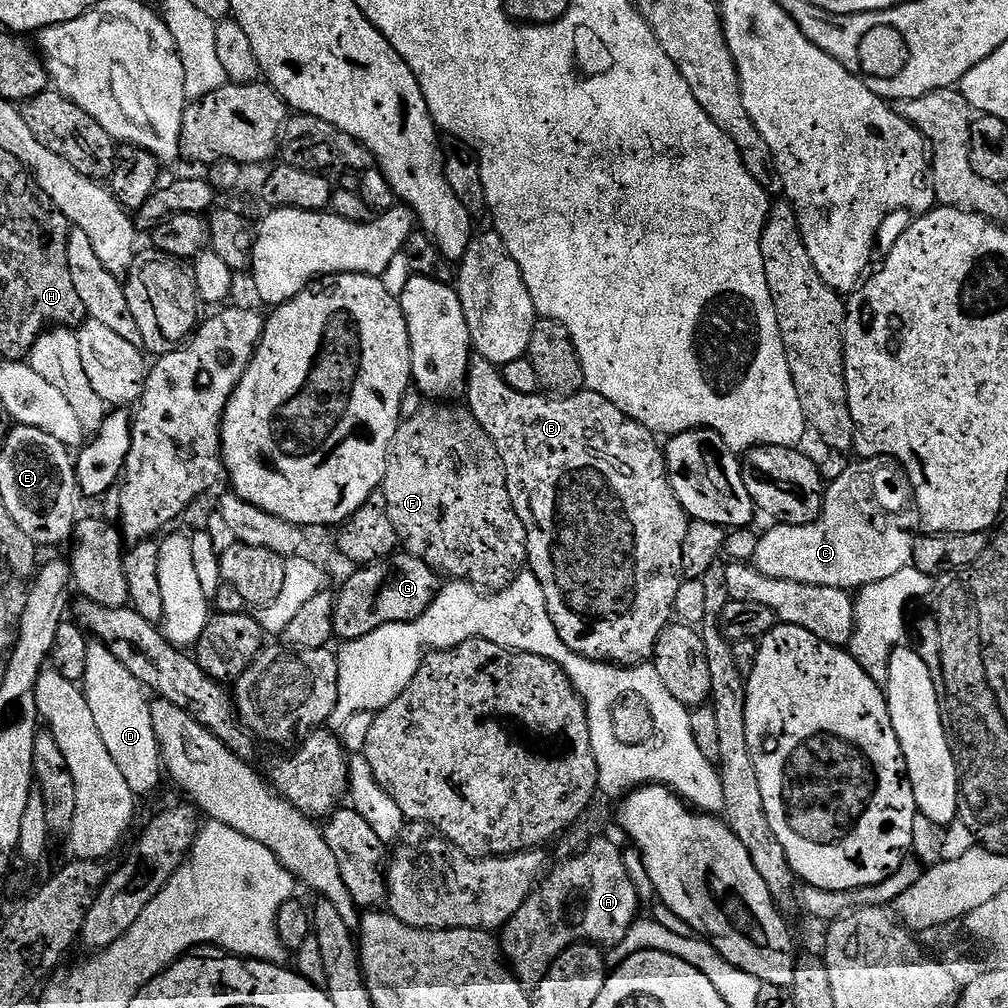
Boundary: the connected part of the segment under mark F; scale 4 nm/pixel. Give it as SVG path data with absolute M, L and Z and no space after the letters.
M432 402L414 418L403 421L392 439L382 491L399 547L426 562L437 574L448 575L453 581L471 584L491 594L509 588L525 567L526 526L522 526L522 518L518 518L510 502L504 463L494 442L478 426L467 407Z

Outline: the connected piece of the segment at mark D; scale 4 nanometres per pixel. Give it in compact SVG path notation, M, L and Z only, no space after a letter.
M92 642L86 654L82 687L86 702L90 702L90 714L94 714L98 734L102 734L106 750L110 750L110 758L114 758L130 790L137 797L144 798L147 792L159 786L160 776L162 780L160 743L154 734L152 706L144 685L134 678L134 674L130 674L130 670L126 670L126 666L122 666L122 662L118 662L118 658L114 658L114 654L110 654L106 645Z

